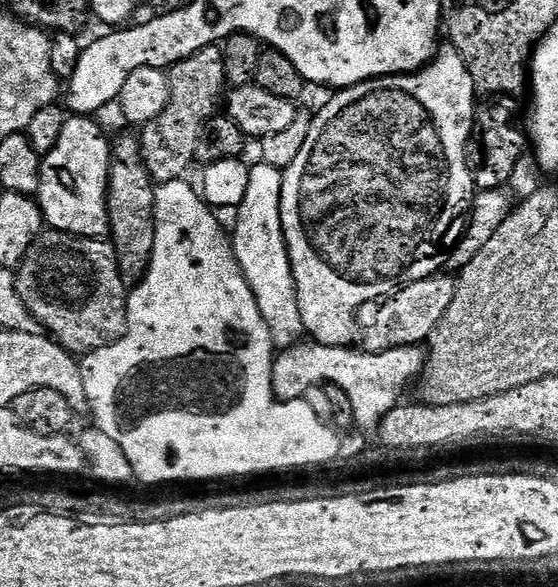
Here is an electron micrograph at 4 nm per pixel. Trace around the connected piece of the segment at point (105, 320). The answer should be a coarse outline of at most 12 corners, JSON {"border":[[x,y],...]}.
{"border":[[43,231],[24,306],[71,354],[126,323],[109,239]]}

